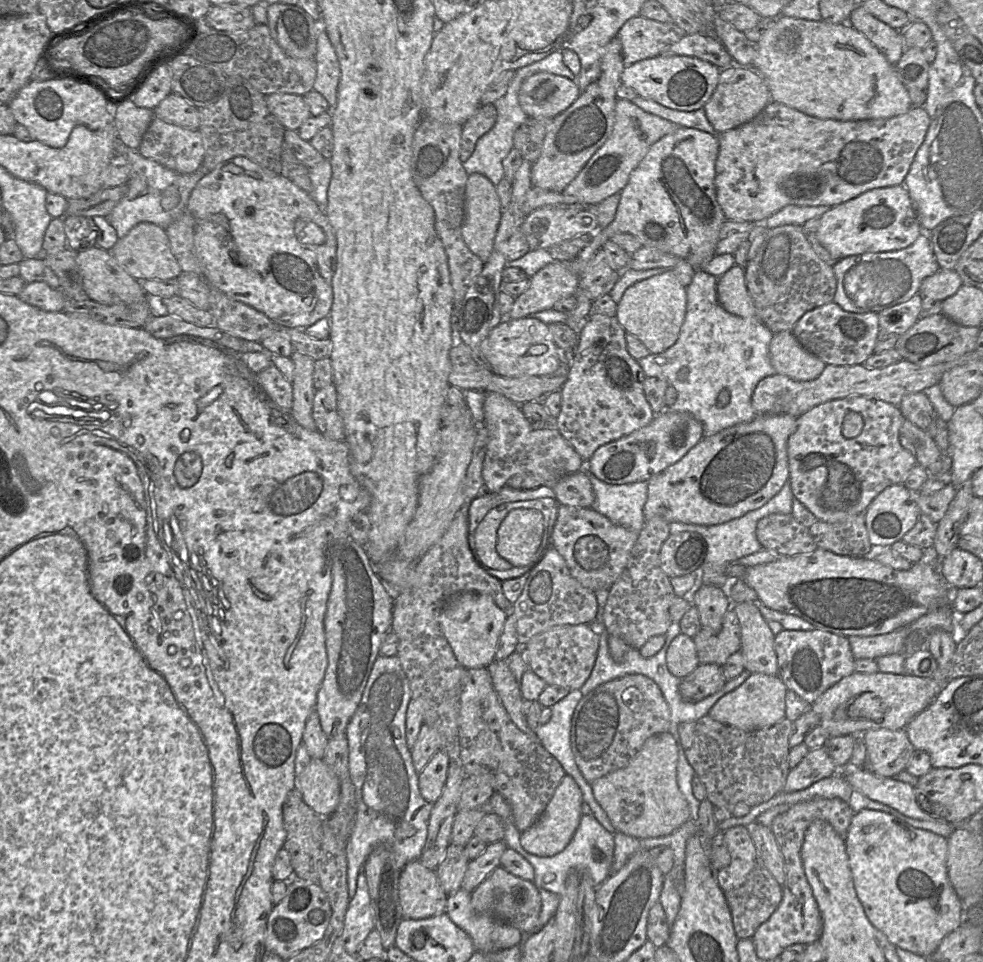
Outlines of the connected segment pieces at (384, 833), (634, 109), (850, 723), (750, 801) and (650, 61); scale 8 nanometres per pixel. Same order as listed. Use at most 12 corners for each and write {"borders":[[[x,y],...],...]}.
{"borders":[[[378,655],[346,728],[348,895],[377,845],[419,860],[433,804],[406,744],[409,681]],[[617,98],[610,136],[562,192],[595,206],[620,193],[679,126]],[[853,672],[810,704],[830,738],[905,729],[942,686]],[[706,715],[678,733],[706,800],[730,814],[783,790],[792,722]],[[659,55],[626,66],[621,82],[671,109],[703,108],[718,67]]]}

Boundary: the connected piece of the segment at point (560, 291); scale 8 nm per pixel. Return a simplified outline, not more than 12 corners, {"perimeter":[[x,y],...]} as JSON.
{"perimeter":[[553,261],[529,279],[507,315],[550,310],[579,289],[571,261]]}

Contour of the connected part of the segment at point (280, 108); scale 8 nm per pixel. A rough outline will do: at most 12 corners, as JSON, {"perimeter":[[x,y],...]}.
{"perimeter":[[302,95],[265,98],[285,129],[298,130],[311,116]]}

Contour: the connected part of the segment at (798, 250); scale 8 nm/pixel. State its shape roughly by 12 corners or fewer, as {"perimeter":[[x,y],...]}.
{"perimeter":[[801,225],[768,229],[745,278],[757,318],[791,332],[832,302]]}

